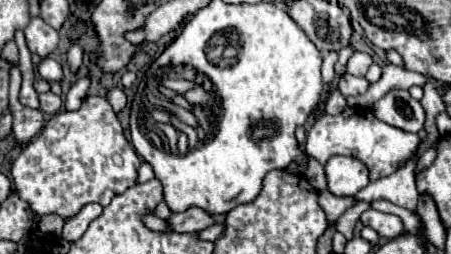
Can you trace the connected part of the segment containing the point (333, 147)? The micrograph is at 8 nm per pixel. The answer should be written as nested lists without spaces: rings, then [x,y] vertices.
[[[347,107],[339,115],[323,115],[315,121],[315,125],[307,133],[305,151],[309,157],[317,159],[321,165],[335,155],[351,155],[361,159],[369,167],[371,181],[391,175],[399,169],[399,163],[407,159],[419,145],[419,137],[415,133],[405,133],[397,127],[391,127],[377,119],[371,109],[363,107]]]

